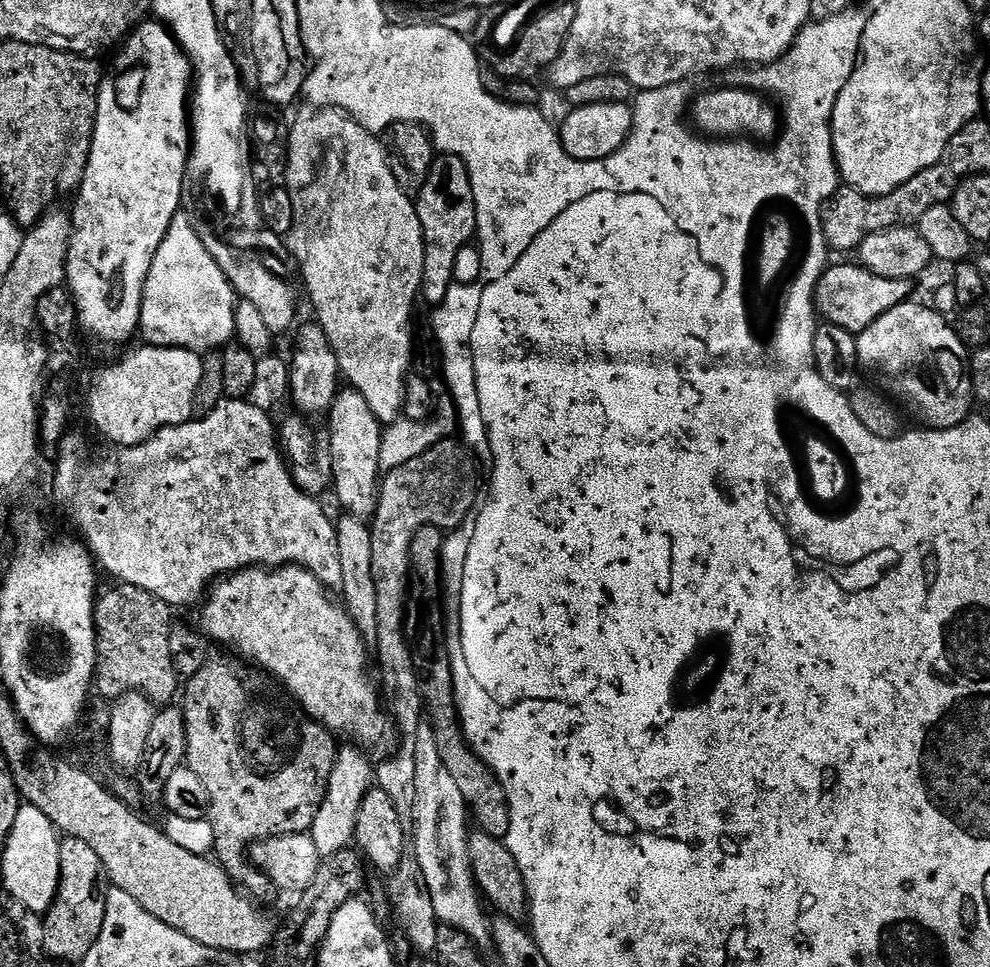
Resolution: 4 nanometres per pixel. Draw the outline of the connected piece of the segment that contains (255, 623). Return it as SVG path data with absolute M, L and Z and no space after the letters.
M286 564L283 568L244 568L241 572L225 575L211 585L203 601L205 604L200 612L198 627L209 641L216 643L217 640L225 644L228 647L225 649L251 662L269 677L277 676L272 678L281 685L285 684L283 687L287 695L329 732L341 737L349 736L352 739L349 741L373 750L388 735L393 735L394 725L389 713L382 707L377 681L375 684L368 673L369 645L358 634L347 610L327 595L331 596L313 572L307 572L296 564Z

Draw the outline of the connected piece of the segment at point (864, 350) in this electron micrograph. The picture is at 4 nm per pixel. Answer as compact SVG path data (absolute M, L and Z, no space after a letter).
M909 302L894 306L856 336L859 367L877 376L879 387L901 405L904 403L928 430L958 426L969 419L968 411L974 405L970 350L947 322L933 307Z

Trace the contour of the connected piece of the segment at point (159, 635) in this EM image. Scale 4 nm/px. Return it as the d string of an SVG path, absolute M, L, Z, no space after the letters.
M117 583L112 587L116 588L110 589L105 596L103 593L96 601L96 651L101 657L108 656L112 664L97 663L95 687L108 702L119 700L127 692L141 692L157 706L171 705L175 701L172 699L178 696L178 677L172 664L128 664L155 648L163 649L167 645L170 605L150 594L150 590L138 586Z

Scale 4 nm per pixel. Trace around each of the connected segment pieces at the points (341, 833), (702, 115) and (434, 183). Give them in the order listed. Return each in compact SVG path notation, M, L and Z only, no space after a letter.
M360 746L348 747L352 748L341 747L336 753L334 770L326 786L326 798L322 798L322 806L318 806L318 814L310 829L314 846L318 846L318 854L322 858L338 854L343 848L353 847L356 839L358 810L369 788L374 784L374 764L373 761L368 761L369 753Z
M735 86L699 93L690 105L690 120L705 137L747 138L753 142L775 141L782 128L781 113L769 97Z
M437 155L414 203L424 235L424 280L420 284L420 296L423 303L425 300L431 306L438 306L454 287L454 262L458 252L471 245L477 235L472 179L462 158Z

